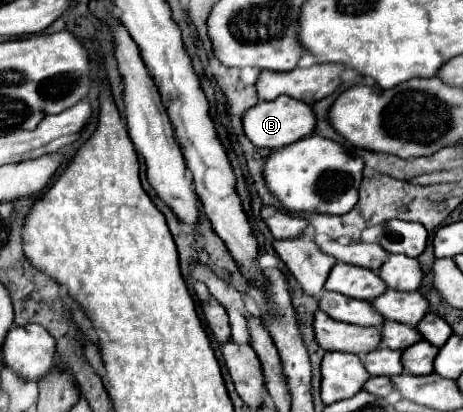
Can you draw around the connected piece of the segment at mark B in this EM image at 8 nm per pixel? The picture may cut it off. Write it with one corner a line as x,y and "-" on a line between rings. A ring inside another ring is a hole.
281,96
273,102
259,102
257,106
253,106
245,116
243,116
243,130
247,134
247,138
259,146
259,148
283,148
287,144
293,144
309,134
313,134
317,126
313,108
305,102
297,102
295,98
289,96

